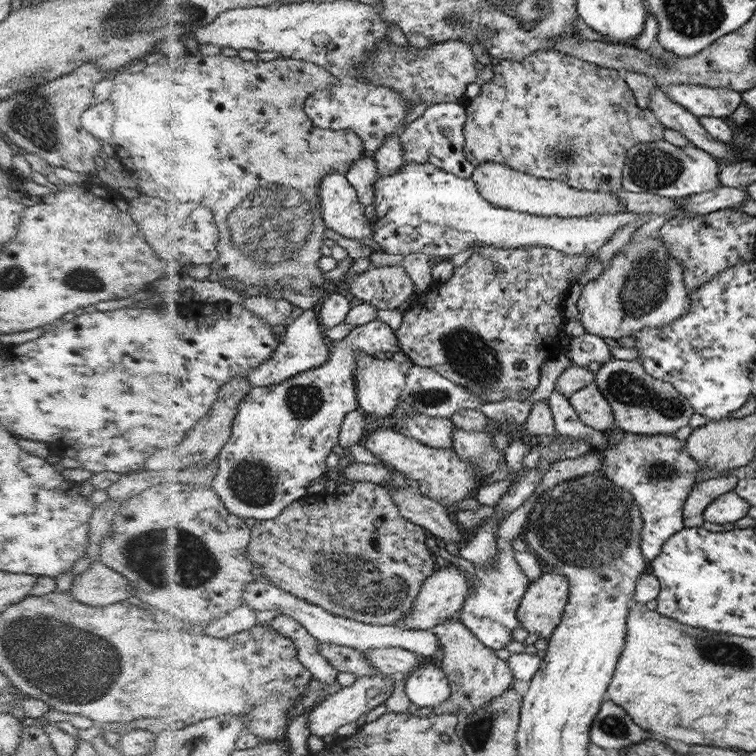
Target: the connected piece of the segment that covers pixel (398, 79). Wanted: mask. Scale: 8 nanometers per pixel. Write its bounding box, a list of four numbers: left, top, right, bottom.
[363,39,476,107]

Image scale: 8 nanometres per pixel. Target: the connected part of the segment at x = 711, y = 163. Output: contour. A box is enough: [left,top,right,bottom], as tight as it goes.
[621,139,722,200]

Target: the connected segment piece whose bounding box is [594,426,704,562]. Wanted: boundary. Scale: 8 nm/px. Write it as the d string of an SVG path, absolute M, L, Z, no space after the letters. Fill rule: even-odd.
M616 426L612 428L613 438L608 438L611 449L595 452L603 456L603 465L596 474L610 479L614 484L629 490L633 499L641 509L641 517L643 520L643 529L641 532L641 549L642 554L647 561L656 559L661 554L661 548L665 542L672 536L676 535L685 527L684 506L688 493L692 491L696 475L704 470L700 460L690 455L687 448L687 441L679 440L674 434L661 432L660 434L634 434L622 431Z

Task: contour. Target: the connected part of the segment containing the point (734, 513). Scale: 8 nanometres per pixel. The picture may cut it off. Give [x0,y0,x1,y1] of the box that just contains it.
[703,491,750,524]

